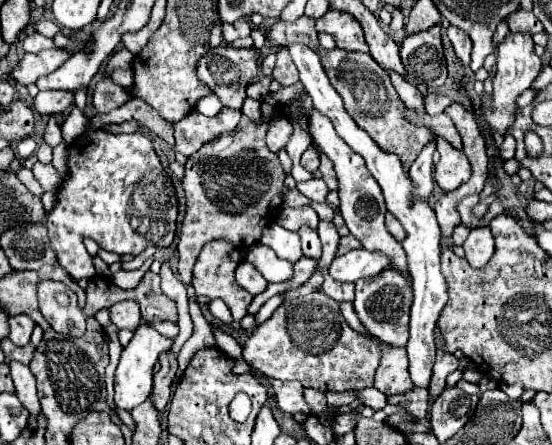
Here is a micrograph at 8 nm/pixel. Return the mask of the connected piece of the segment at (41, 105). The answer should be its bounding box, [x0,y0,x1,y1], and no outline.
[34,91,74,115]

